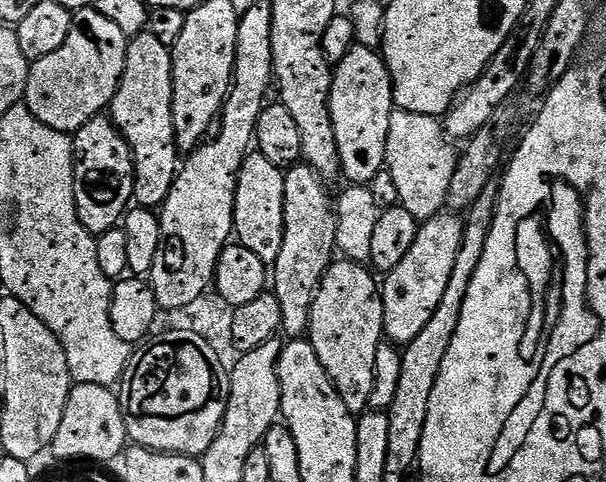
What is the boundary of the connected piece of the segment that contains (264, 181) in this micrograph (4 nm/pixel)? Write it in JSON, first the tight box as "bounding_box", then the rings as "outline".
{"bounding_box":[233,153,285,265],"outline":[[[251,153],[243,161],[235,193],[235,217],[233,218],[235,239],[240,246],[251,249],[251,253],[255,253],[255,257],[259,257],[267,265],[272,265],[279,257],[279,249],[283,249],[284,188],[285,171],[271,165],[267,157],[259,153]]]}

